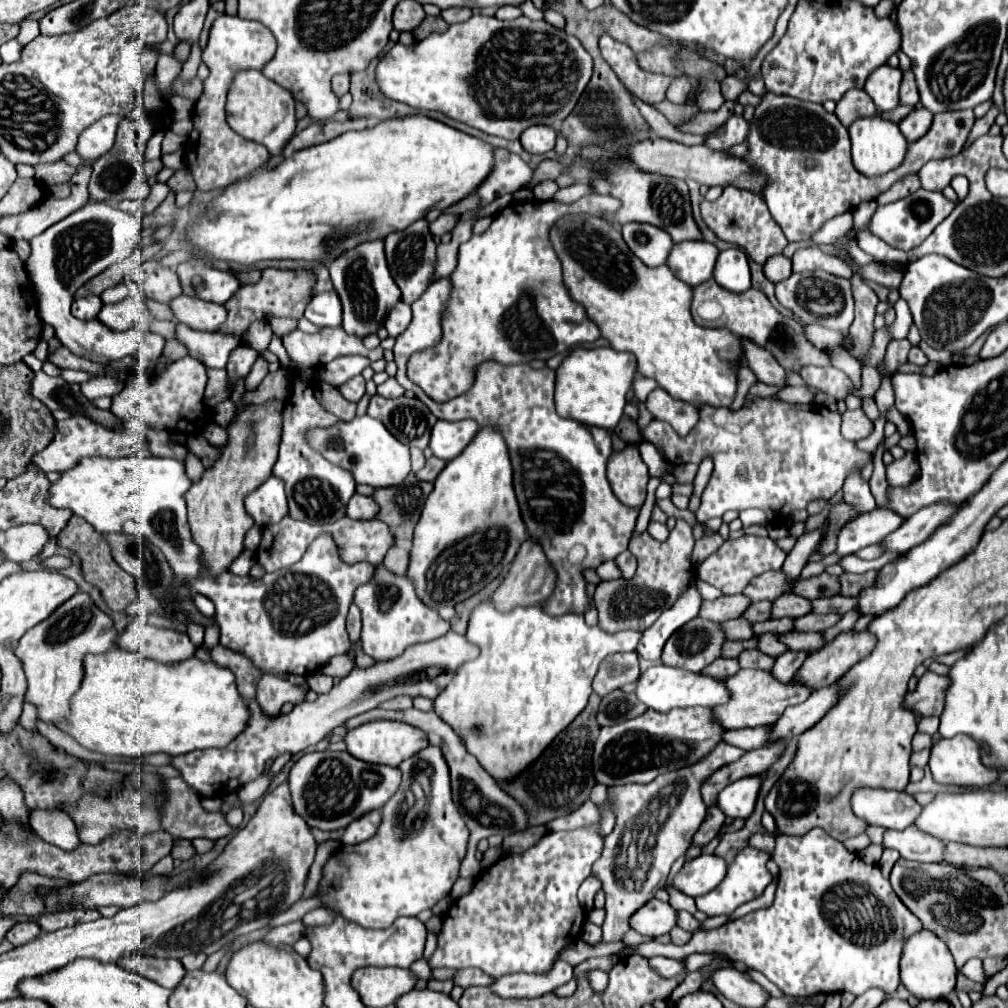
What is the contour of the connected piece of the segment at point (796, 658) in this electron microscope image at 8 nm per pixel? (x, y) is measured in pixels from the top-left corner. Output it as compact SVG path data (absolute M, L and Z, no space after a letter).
M783 652L781 656L775 658L775 664L773 664L773 668L771 668L771 674L773 674L779 682L787 684L787 682L795 676L797 668L803 664L805 658L807 658L807 652Z

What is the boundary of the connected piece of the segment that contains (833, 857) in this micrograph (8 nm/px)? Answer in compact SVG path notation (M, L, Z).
M813 828L805 836L777 834L771 860L781 870L775 902L771 908L731 920L717 930L695 932L691 942L687 942L685 946L647 942L631 946L631 952L625 952L623 956L639 954L643 958L651 958L655 954L663 954L681 960L691 952L721 952L729 956L729 960L741 960L749 968L767 976L787 996L805 998L831 992L851 992L855 996L861 996L871 988L879 988L887 996L891 996L901 984L899 960L903 944L909 936L921 932L921 922L901 904L889 880L881 876L879 866L863 862L857 854L849 852L841 842L831 838L821 828Z

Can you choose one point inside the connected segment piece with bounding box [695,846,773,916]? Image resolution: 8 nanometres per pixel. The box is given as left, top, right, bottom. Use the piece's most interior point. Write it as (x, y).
(747, 875)

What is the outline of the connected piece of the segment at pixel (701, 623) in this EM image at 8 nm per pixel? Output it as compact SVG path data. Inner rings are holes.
M693 618L667 640L661 660L665 666L701 672L715 658L719 658L719 648L723 642L719 624Z

